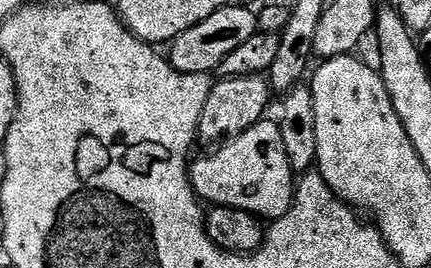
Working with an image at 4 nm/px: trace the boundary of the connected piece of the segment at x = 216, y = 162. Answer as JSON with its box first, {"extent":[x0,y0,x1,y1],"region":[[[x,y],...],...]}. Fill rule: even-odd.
{"extent":[188,121,296,220],"region":[[[260,121],[252,128],[248,128],[248,132],[244,132],[240,137],[217,147],[211,154],[214,154],[211,158],[195,157],[188,170],[190,185],[194,187],[195,195],[203,203],[243,210],[255,214],[260,220],[282,218],[288,213],[296,193],[296,172],[288,164],[288,156],[284,152],[284,140],[280,140],[277,121]]]}

